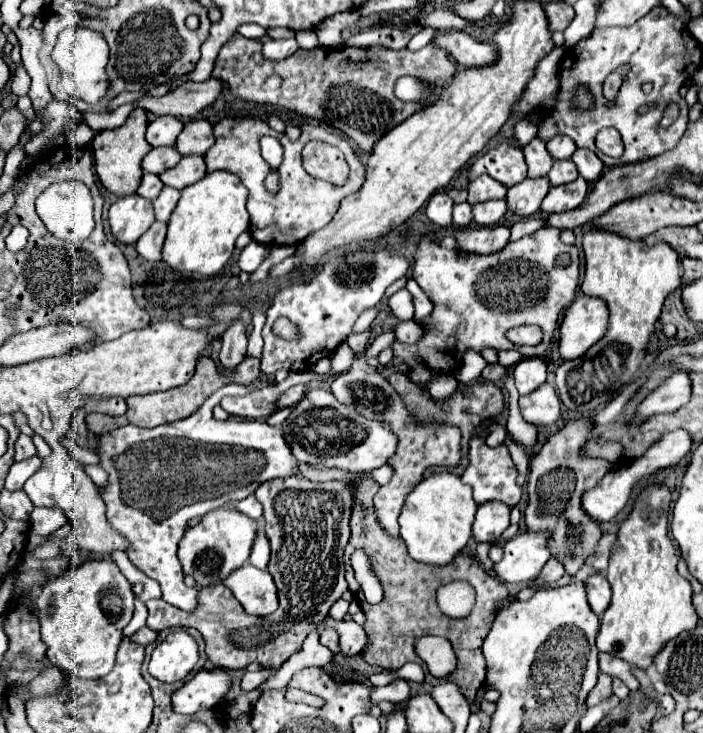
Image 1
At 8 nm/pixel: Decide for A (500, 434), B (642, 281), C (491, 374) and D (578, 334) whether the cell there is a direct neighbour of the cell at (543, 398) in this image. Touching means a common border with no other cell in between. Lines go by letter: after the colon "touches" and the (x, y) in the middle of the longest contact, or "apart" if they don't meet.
A: apart
B: touches (558, 397)
C: apart
D: apart

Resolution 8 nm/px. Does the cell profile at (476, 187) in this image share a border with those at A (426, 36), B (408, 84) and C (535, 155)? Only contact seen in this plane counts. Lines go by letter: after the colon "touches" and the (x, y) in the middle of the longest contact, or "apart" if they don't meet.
A: apart
B: apart
C: apart

